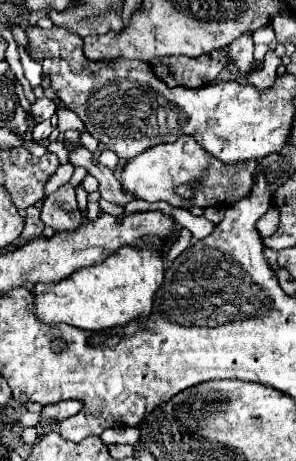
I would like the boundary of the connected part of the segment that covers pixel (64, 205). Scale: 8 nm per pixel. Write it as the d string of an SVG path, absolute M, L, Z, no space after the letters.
M76 166L69 183L44 199L40 217L46 227L52 227L56 233L62 233L72 231L82 223L82 213L76 203L75 189L87 174L86 169Z

